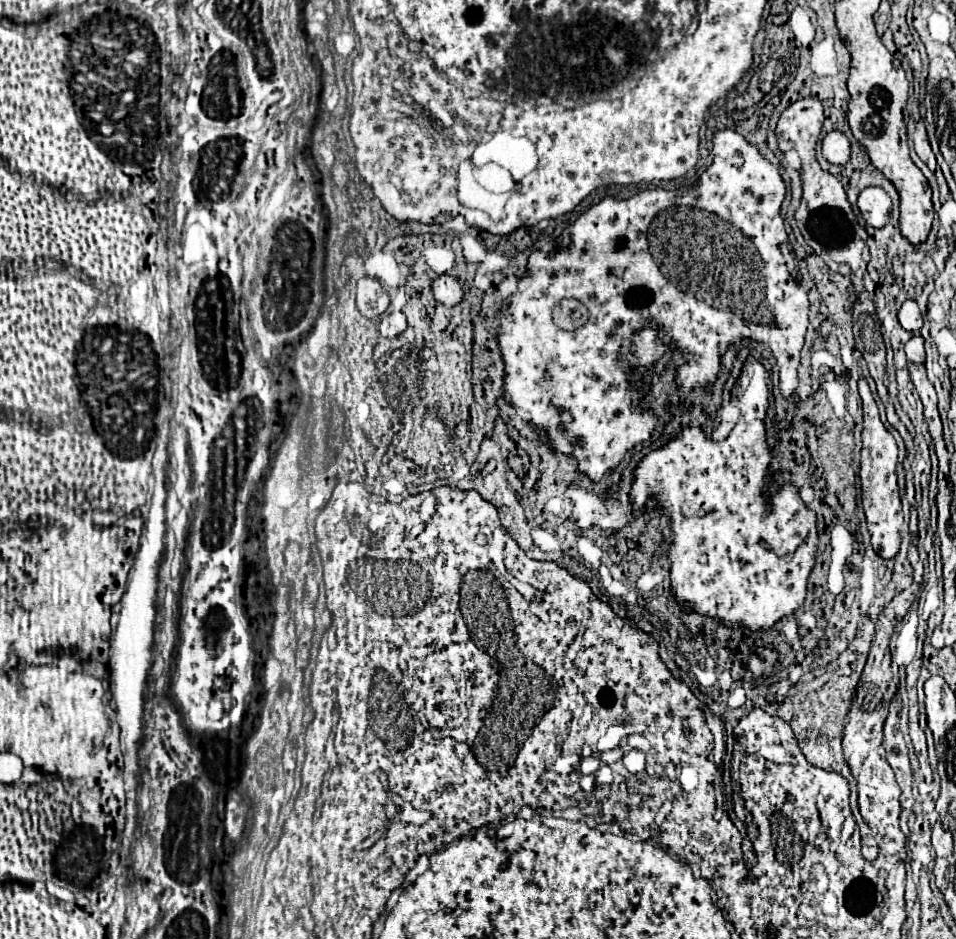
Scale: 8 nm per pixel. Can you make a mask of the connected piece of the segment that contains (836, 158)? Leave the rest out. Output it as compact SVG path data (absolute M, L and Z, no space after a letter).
M833 130L823 138L823 158L837 166L849 162L849 140L845 138L845 134Z

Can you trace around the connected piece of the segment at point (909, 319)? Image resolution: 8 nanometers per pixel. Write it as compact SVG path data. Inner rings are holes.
M905 300L899 310L899 322L907 332L917 332L923 326L923 314L915 300Z

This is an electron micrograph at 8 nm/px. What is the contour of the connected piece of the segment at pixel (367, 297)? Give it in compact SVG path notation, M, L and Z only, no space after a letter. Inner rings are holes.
M375 278L357 282L357 308L365 318L379 318L389 306L387 290Z

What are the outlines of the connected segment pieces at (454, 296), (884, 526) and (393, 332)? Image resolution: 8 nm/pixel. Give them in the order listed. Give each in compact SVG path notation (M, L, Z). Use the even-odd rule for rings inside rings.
M439 276L437 280L433 280L433 294L435 300L445 306L457 306L463 300L463 290L451 276Z
M859 378L859 394L863 400L863 448L861 448L861 488L863 488L863 510L867 518L867 530L871 534L871 546L881 558L893 558L899 552L901 542L901 528L903 528L903 512L901 512L901 498L897 486L897 444L891 432L881 424L879 410L875 400L871 400L871 390L867 380Z
M393 312L393 314L385 314L383 316L383 326L387 328L387 336L397 336L401 334L405 328L407 328L407 322L405 322L405 316L399 312Z

